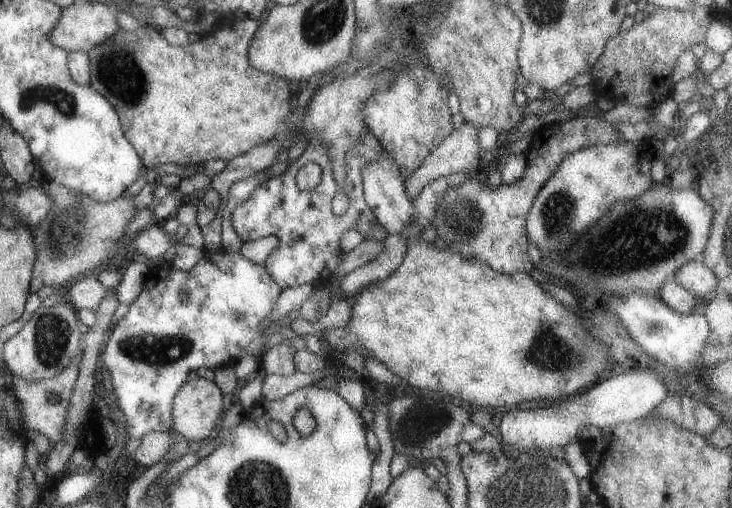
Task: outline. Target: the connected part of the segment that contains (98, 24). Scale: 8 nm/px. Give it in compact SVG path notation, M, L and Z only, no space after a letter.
M77 1L61 9L57 24L49 32L49 42L67 52L87 52L120 29L115 14L109 5Z

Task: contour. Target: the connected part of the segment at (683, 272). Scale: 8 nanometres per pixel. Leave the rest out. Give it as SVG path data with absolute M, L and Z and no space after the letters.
M698 258L685 262L672 277L679 286L691 292L698 301L705 294L716 290L715 275Z

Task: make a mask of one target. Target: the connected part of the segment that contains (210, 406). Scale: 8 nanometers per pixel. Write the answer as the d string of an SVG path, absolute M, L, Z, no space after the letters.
M202 377L186 380L172 400L171 429L189 442L210 438L217 428L223 410L221 391L213 381Z

